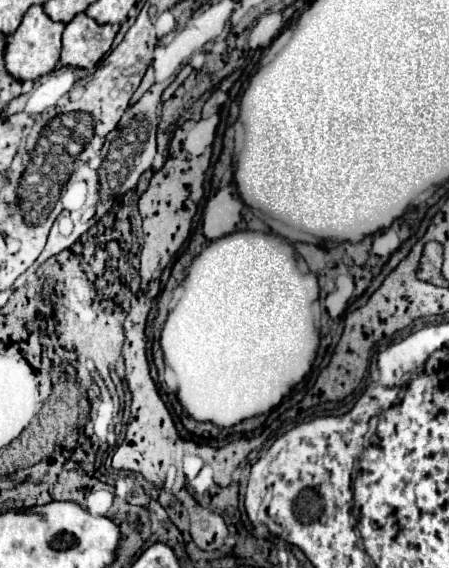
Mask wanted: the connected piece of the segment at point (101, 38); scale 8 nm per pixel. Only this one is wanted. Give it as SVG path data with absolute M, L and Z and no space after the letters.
M84 12L78 14L62 34L62 64L92 70L108 54L116 36L112 24L98 24Z

